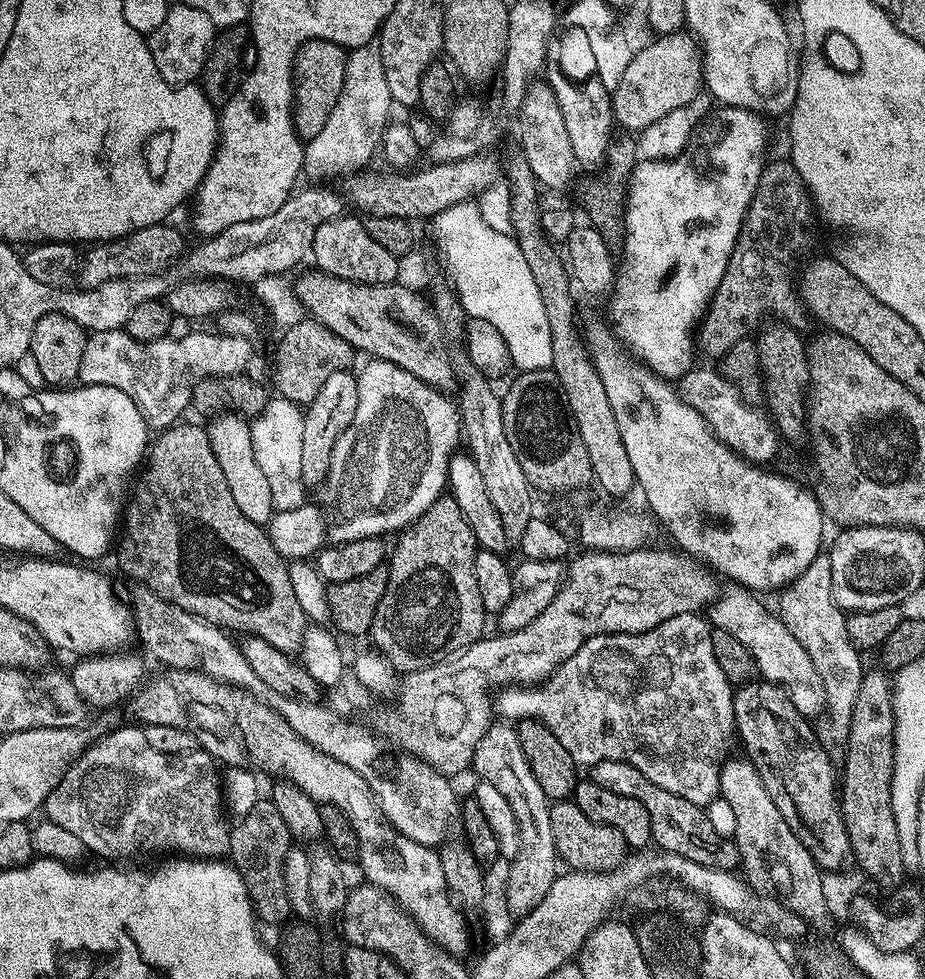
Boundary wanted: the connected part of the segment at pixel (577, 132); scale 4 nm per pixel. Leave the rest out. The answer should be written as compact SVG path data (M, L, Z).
M557 66L549 67L547 72L546 83L552 87L553 94L558 98L558 106L562 106L562 118L566 121L566 131L570 137L570 147L574 149L577 165L581 169L599 169L607 161L608 148L614 139L610 91L599 78L574 81Z

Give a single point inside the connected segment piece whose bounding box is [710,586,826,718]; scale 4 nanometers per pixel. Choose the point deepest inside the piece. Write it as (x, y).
(780, 659)

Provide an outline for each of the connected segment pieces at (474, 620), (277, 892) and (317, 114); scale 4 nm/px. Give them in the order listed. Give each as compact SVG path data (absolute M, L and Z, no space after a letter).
M451 494L439 496L399 536L400 541L393 552L391 549L390 559L387 561L386 594L382 594L382 602L378 602L378 614L374 614L370 640L373 640L375 650L392 663L397 673L407 674L443 664L463 652L475 640L481 639L486 632L486 613L482 598L478 595L478 581L474 579L474 558L478 551L478 541Z
M270 798L257 800L253 810L239 817L228 835L228 856L250 894L257 919L264 925L281 927L292 916L284 880L284 862L294 844L294 834Z
M307 40L300 47L296 66L292 70L292 91L296 132L301 141L311 140L325 125L346 81L347 58L348 52L329 40Z

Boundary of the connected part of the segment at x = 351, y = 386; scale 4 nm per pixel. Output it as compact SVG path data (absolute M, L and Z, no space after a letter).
M345 370L330 374L326 382L314 394L314 402L304 409L304 425L302 426L302 478L305 485L323 485L328 478L330 458L334 458L334 442L342 438L346 426L354 422L354 410L358 410L358 382L351 371Z

